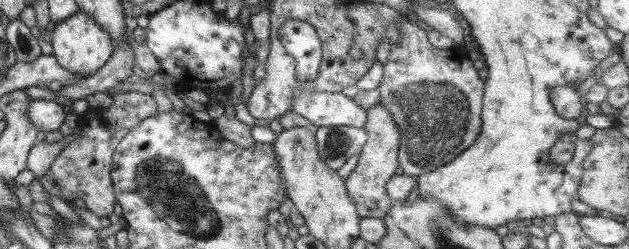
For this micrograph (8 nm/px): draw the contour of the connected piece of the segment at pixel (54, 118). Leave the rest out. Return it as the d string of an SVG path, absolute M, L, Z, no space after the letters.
M43 99L30 101L26 113L30 123L34 124L37 130L47 133L59 130L67 115L66 107Z

